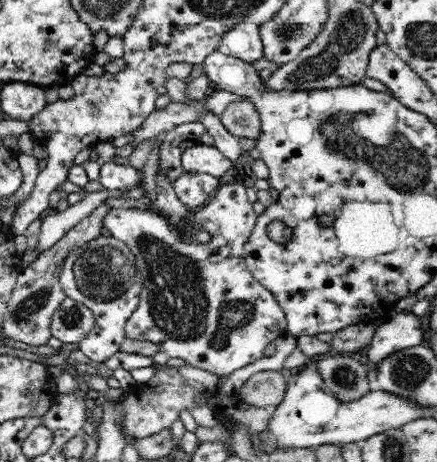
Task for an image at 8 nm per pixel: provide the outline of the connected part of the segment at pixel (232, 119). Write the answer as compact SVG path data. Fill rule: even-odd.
M249 101L229 104L220 118L225 129L238 139L251 138L255 141L260 134L260 115Z

